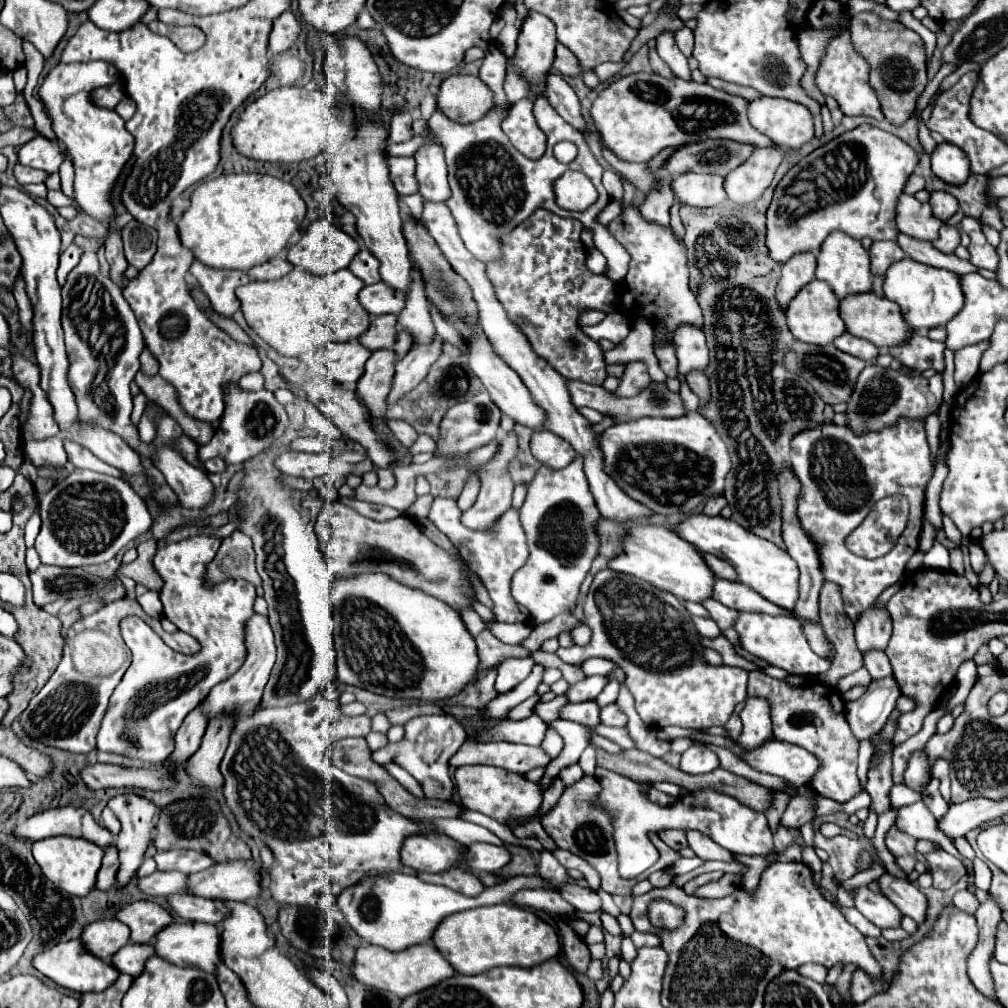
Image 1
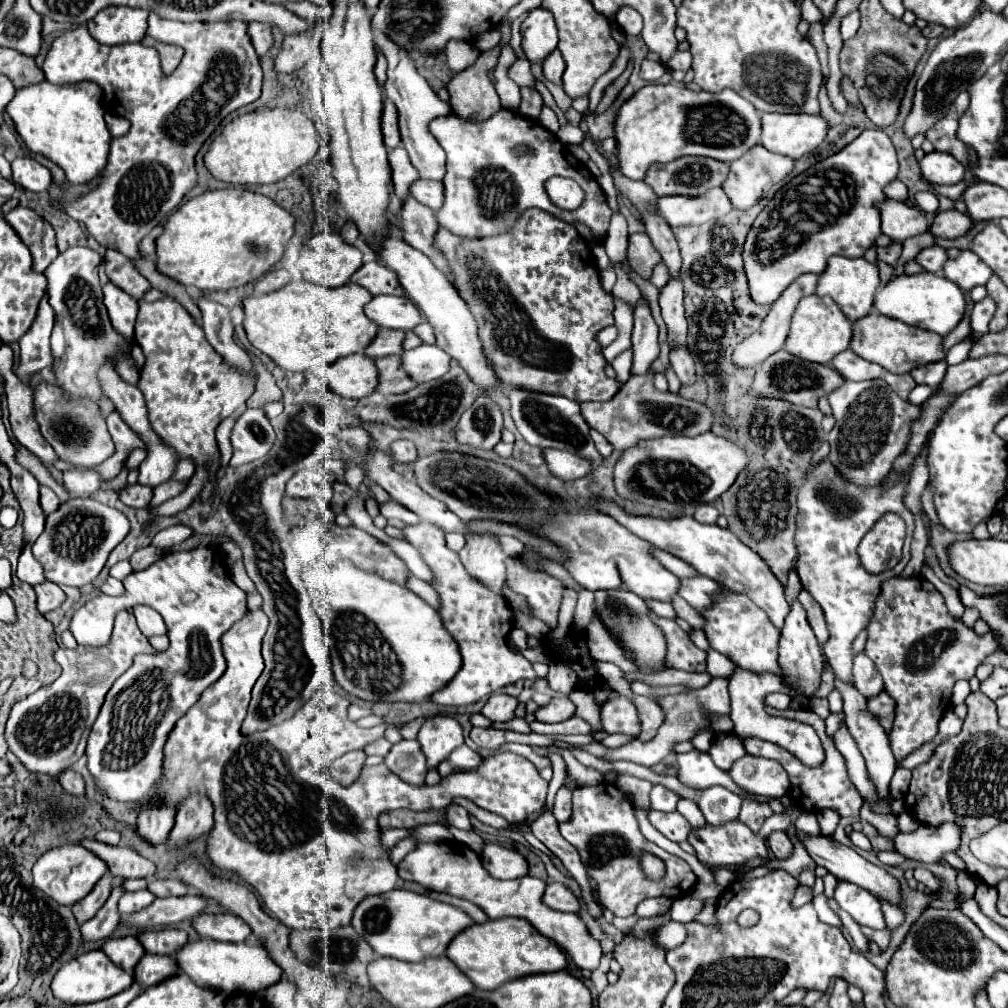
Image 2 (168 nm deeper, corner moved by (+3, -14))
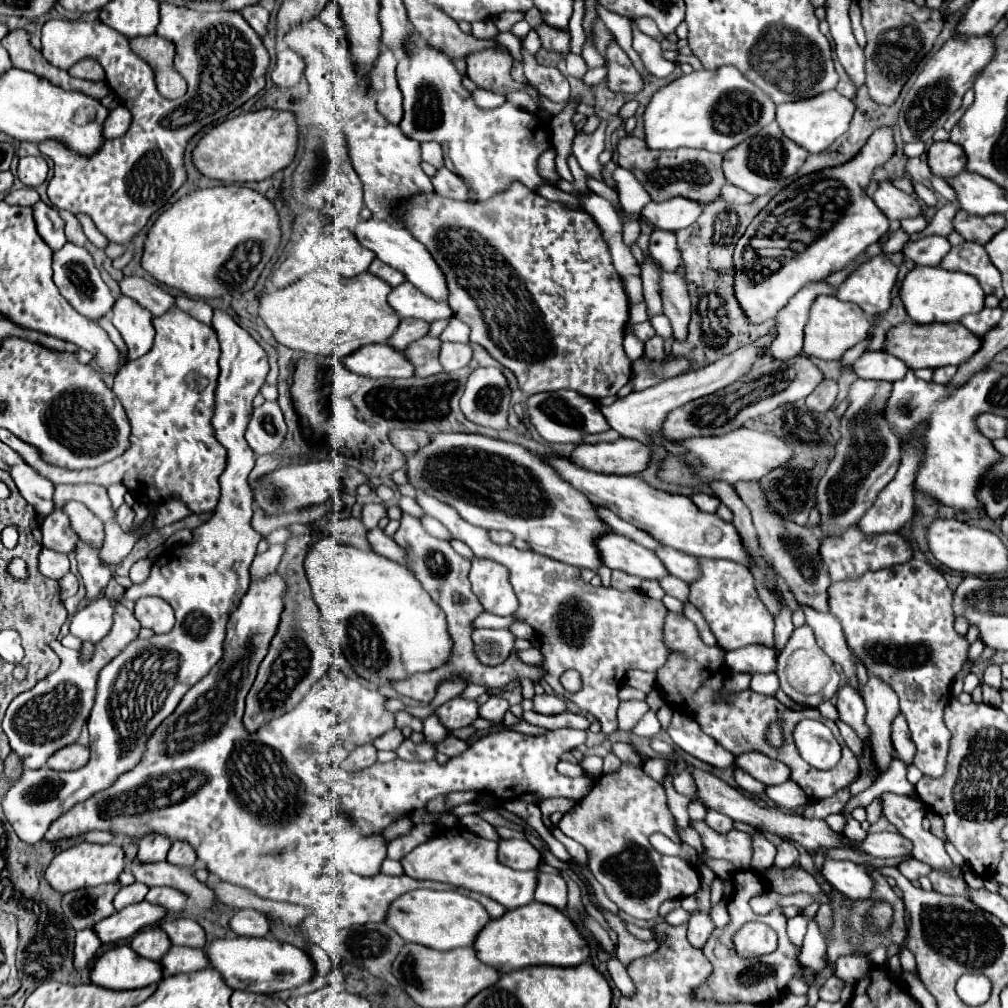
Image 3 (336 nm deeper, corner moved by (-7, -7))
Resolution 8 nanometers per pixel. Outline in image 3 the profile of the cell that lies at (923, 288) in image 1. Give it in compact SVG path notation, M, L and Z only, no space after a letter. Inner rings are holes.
M914 267L902 281L900 299L906 307L906 313L916 323L954 323L968 313L978 313L984 307L986 293L978 281L966 273L946 271L942 267Z

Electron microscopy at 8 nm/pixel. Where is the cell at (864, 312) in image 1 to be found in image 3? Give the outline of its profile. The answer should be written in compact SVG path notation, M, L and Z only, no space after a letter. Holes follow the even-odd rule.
M902 321L896 327L890 327L886 331L882 351L896 355L910 369L920 369L920 367L936 369L936 367L944 367L944 365L956 365L958 367L972 353L976 353L978 347L980 347L980 337L974 337L962 323L920 325L920 323L914 323L914 321Z

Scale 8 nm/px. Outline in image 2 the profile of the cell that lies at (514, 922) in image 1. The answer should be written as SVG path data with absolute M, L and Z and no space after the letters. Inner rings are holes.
M498 918L484 924L472 924L452 940L446 956L474 982L476 988L484 990L494 990L508 980L556 972L568 966L566 954L524 918Z

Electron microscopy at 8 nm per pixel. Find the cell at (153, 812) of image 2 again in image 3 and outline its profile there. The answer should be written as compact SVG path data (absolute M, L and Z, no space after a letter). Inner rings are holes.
M146 833L138 841L138 861L144 863L154 863L154 861L164 861L168 855L172 841L168 837L162 837L162 833Z

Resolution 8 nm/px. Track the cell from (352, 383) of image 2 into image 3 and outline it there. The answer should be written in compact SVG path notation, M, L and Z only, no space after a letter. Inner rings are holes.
M386 343L366 345L350 353L342 363L348 371L372 379L398 379L412 375L412 365L404 359L404 355Z

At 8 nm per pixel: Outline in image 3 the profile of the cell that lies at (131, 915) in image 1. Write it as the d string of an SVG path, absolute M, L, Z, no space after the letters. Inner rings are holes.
M178 917L178 919L164 919L160 923L160 929L166 931L172 945L186 945L186 947L204 947L206 937L204 929L198 921L190 917Z

